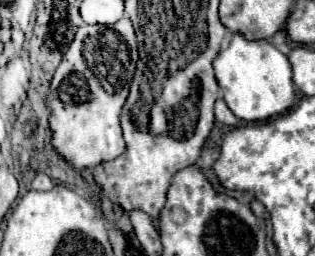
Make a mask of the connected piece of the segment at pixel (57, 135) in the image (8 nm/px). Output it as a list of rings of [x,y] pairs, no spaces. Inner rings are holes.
[[[129,17],[119,19],[111,27],[81,25],[77,29],[73,43],[53,75],[47,99],[51,109],[51,145],[73,169],[93,169],[125,151],[119,113],[127,99],[137,59],[137,39]]]

